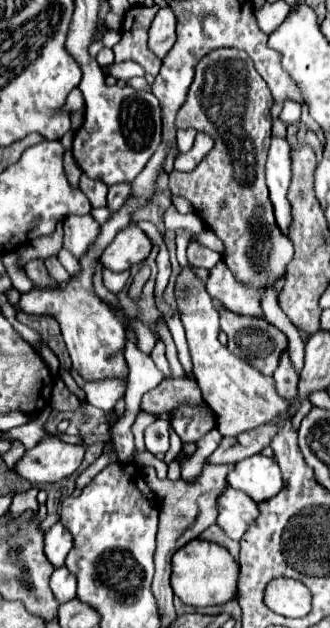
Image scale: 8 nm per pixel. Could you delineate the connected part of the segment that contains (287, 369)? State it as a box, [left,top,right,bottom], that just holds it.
[273,356,299,399]

